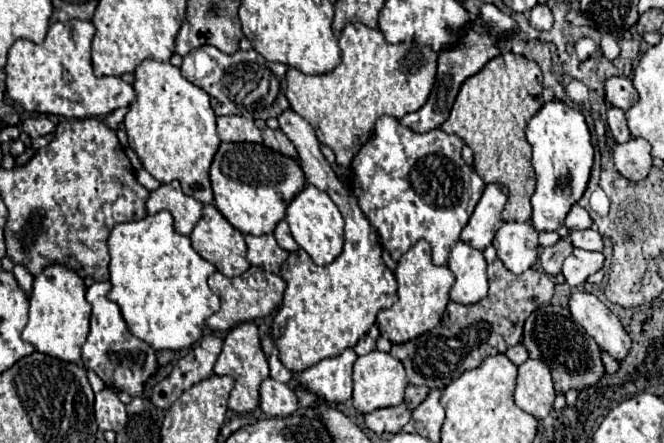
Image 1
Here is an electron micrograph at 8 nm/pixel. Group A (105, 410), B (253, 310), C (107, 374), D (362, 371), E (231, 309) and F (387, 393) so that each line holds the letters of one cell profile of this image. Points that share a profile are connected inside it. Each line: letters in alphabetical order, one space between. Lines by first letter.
A
B E
C
D F

